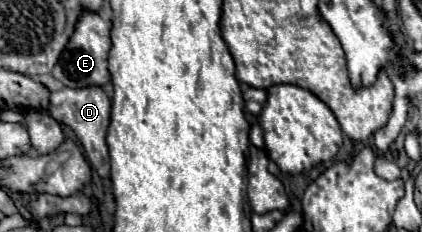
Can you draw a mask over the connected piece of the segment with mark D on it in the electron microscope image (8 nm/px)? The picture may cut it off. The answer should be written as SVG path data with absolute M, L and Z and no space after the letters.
M51 74L34 77L50 89L50 107L48 113L76 133L82 143L86 157L102 179L110 177L110 157L106 157L106 129L110 127L110 97L102 87L86 87L86 89L68 89Z

